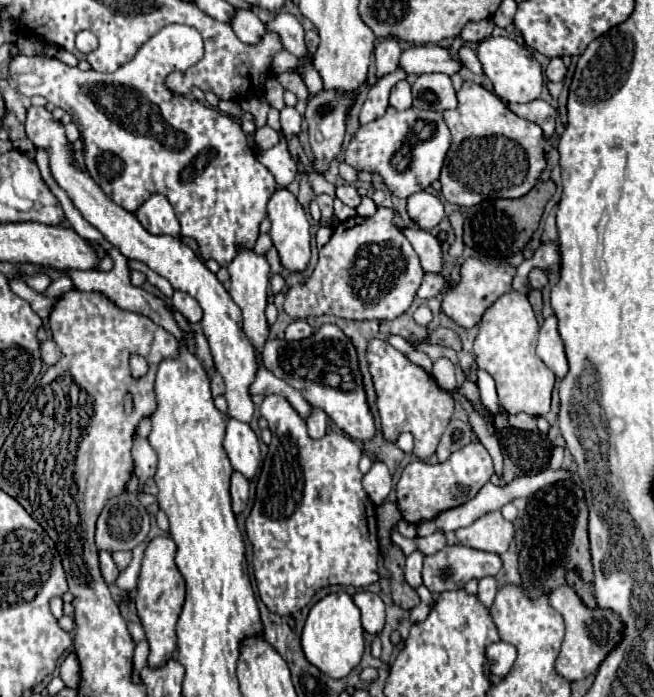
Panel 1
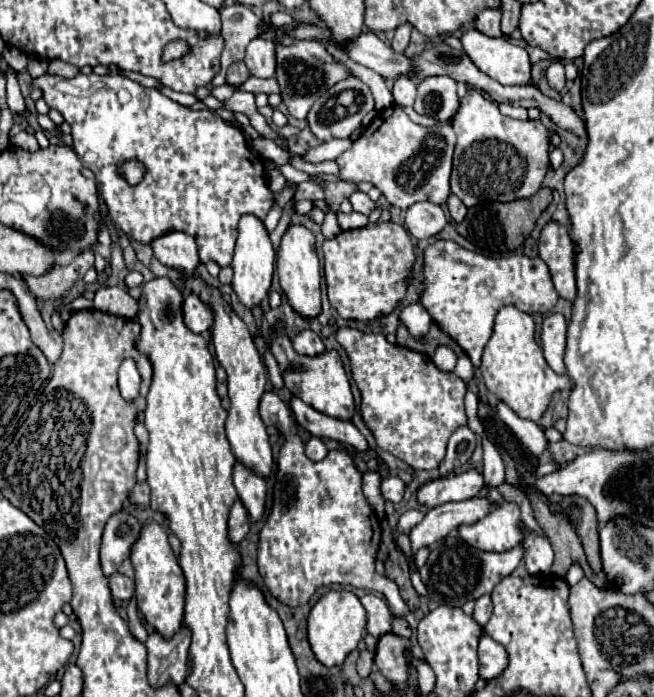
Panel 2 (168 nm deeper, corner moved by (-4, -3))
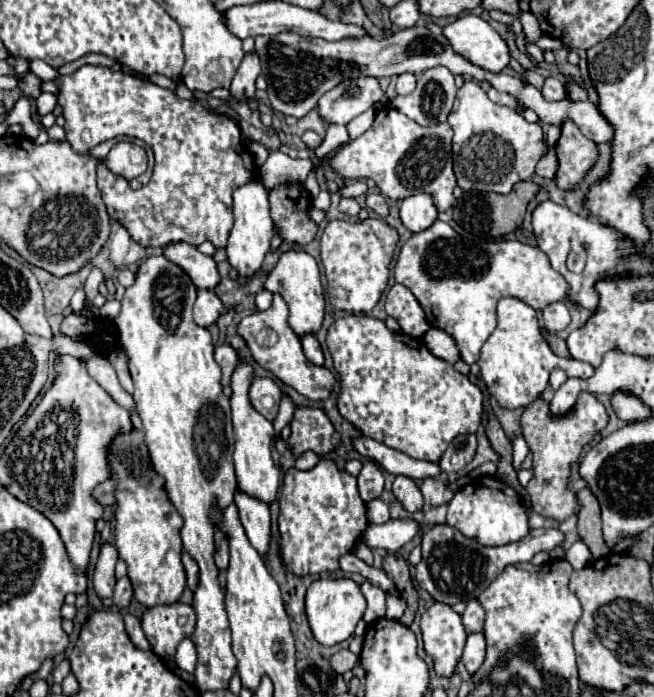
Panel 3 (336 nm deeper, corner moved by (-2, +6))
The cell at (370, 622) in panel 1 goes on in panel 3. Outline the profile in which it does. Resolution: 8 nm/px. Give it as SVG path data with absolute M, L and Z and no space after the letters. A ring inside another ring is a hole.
M363 582L361 592L367 600L367 610L363 620L369 624L379 618L385 618L385 592L381 588L375 588L371 582Z

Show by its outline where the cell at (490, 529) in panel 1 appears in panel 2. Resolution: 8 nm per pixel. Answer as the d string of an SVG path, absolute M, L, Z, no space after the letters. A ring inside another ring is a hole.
M503 501L485 519L459 527L459 535L465 543L481 551L511 551L523 539L517 527L519 521L519 507L515 503Z

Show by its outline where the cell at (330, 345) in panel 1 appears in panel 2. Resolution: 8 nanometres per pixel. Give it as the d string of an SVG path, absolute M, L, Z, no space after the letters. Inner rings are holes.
M279 335L275 341L271 341L271 351L279 363L285 387L291 393L299 395L307 405L315 407L317 411L321 411L329 417L351 421L351 417L355 415L355 399L353 399L349 377L343 369L343 361L341 361L341 355L337 349L325 351L325 353L313 355L313 357L299 355L291 347L291 341L287 339L287 335Z

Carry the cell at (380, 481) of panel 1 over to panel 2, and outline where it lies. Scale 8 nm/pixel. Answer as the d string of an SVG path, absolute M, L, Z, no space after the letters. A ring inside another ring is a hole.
M383 477L381 481L381 495L385 501L391 501L391 503L399 503L403 499L403 489L405 489L405 483L399 479L399 477Z

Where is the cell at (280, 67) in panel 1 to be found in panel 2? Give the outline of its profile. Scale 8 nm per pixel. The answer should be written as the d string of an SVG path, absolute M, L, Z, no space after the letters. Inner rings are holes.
M253 39L247 45L247 53L245 53L245 65L249 67L249 73L253 77L261 77L261 79L269 79L275 77L277 71L277 53L275 53L277 45L269 39Z

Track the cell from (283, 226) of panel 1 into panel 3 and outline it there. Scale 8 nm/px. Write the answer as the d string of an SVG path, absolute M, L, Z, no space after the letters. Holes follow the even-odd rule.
M289 250L289 252L281 254L277 266L265 280L263 288L283 296L283 300L287 302L287 308L289 308L287 322L299 338L319 332L319 328L323 324L323 316L325 316L325 298L323 298L323 288L319 282L319 268L317 268L317 262L313 256L309 256L303 250Z

